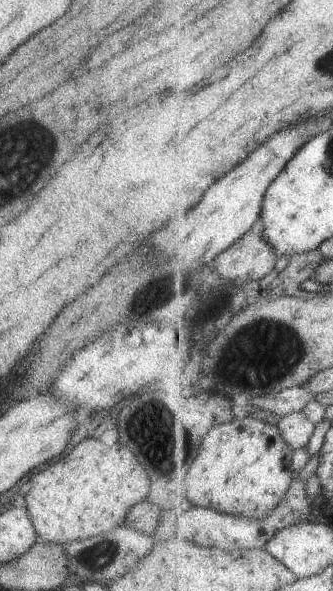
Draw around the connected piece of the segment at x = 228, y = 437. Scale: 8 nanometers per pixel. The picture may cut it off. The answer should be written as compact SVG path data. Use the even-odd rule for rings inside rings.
M251 417L234 419L229 423L216 425L204 438L196 462L190 468L186 478L187 495L196 507L218 510L222 514L261 521L277 510L286 498L296 476L293 470L295 450L284 440L277 425L270 425Z

